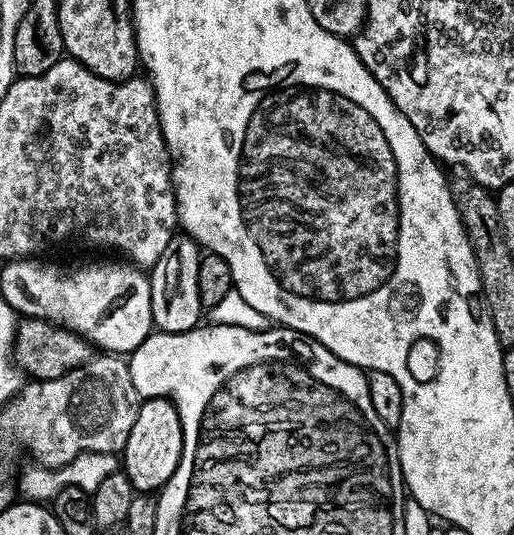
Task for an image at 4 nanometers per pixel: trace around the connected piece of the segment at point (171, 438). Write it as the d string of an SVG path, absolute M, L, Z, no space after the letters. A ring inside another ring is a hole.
M166 398L144 399L121 453L121 468L126 472L129 482L136 492L154 493L169 482L182 456L183 427L175 403Z

